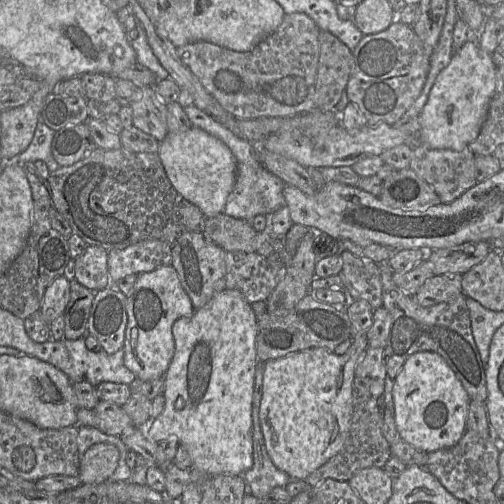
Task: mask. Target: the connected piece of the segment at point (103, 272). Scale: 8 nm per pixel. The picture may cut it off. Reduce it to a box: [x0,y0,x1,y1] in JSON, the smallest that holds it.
[74,246,110,292]

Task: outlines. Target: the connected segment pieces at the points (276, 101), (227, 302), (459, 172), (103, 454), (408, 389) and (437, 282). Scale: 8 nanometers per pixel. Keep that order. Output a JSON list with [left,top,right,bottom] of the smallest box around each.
[[176,14,320,119],[147,289,258,476],[409,144,477,204],[78,444,119,485],[393,352,469,452],[414,273,462,306]]

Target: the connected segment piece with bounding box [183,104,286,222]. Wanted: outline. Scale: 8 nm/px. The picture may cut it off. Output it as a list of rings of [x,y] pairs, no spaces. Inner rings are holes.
[[[195,105],[183,108],[194,127],[198,127],[221,140],[232,152],[236,161],[236,181],[227,198],[224,214],[248,222],[257,215],[273,214],[286,206],[283,195],[285,183],[270,173],[259,161],[256,149],[245,140],[235,136],[231,131],[216,122],[211,116],[199,110]]]

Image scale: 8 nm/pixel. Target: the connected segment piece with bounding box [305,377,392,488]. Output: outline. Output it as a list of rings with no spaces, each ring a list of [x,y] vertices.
[[[354,378],[352,383],[352,417],[343,446],[325,464],[311,473],[305,481],[314,488],[326,479],[348,481],[359,470],[369,467],[383,467],[392,456],[389,443],[382,434],[382,410],[378,398],[374,397],[367,386]]]

